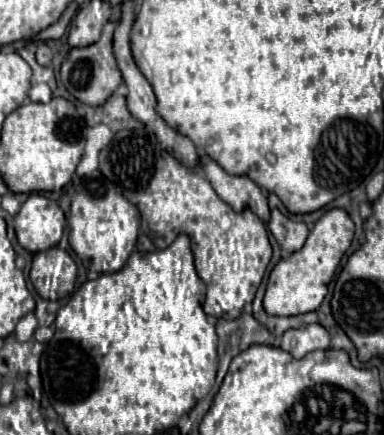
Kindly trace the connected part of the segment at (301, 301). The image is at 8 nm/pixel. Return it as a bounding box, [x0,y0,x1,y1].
[264,209,354,315]

